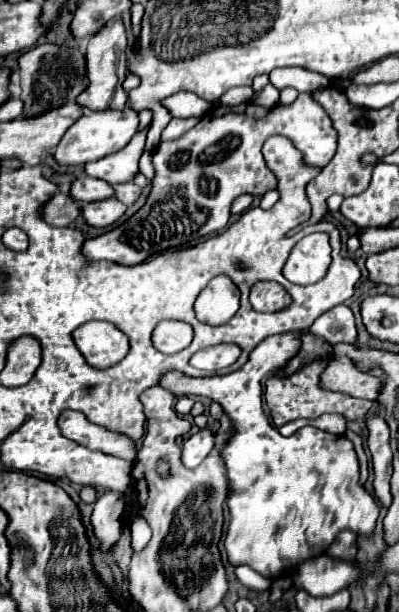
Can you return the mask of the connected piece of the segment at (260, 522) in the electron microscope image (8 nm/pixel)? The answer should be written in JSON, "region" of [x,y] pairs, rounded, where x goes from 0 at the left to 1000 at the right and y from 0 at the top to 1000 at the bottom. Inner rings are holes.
{"region":[[[744,544],[684,547],[669,551],[664,560],[644,564],[644,574],[629,577],[624,590],[579,613],[464,616],[464,609],[424,606],[398,623],[398,629],[429,636],[439,649],[519,645],[529,655],[549,655],[559,662],[559,672],[574,678],[589,708],[569,717],[564,730],[554,734],[554,750],[569,763],[569,825],[579,838],[564,897],[579,923],[624,923],[634,933],[674,946],[724,936],[744,923],[744,917],[815,904],[820,894],[840,884],[840,877],[865,864],[880,864],[905,874],[930,874],[950,845],[950,828],[940,815],[920,806],[915,796],[900,792],[900,753],[885,724],[870,714],[815,708],[789,698],[759,698],[739,704],[729,714],[709,714],[659,675],[659,613],[674,613],[684,603],[714,596],[749,574],[749,564],[754,560]]]}

